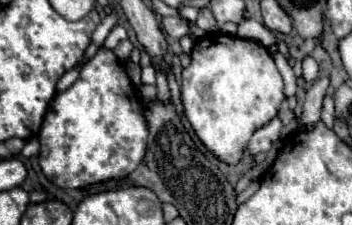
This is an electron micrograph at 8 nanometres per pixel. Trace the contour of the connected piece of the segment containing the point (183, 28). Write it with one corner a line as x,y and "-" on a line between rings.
168,16
168,18
162,18
162,30
172,38
182,38
188,34
188,22

